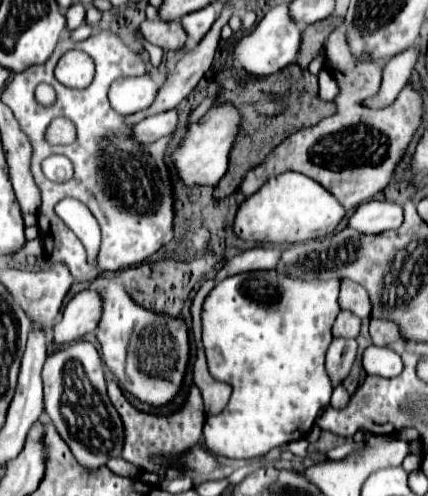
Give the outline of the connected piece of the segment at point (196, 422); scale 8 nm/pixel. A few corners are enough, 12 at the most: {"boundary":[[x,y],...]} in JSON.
{"boundary":[[115,380],[109,398],[123,418],[123,458],[159,480],[187,470],[157,464],[199,444],[205,424],[197,386],[171,414],[145,414]]}

